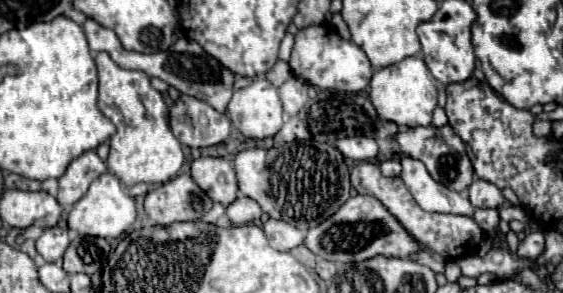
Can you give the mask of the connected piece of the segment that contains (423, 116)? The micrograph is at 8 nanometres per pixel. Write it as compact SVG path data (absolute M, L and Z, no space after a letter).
M409 56L397 64L381 68L373 74L369 82L369 100L373 102L381 120L395 122L397 126L413 128L413 126L429 126L433 108L437 106L437 88L435 80L425 66L423 58Z

